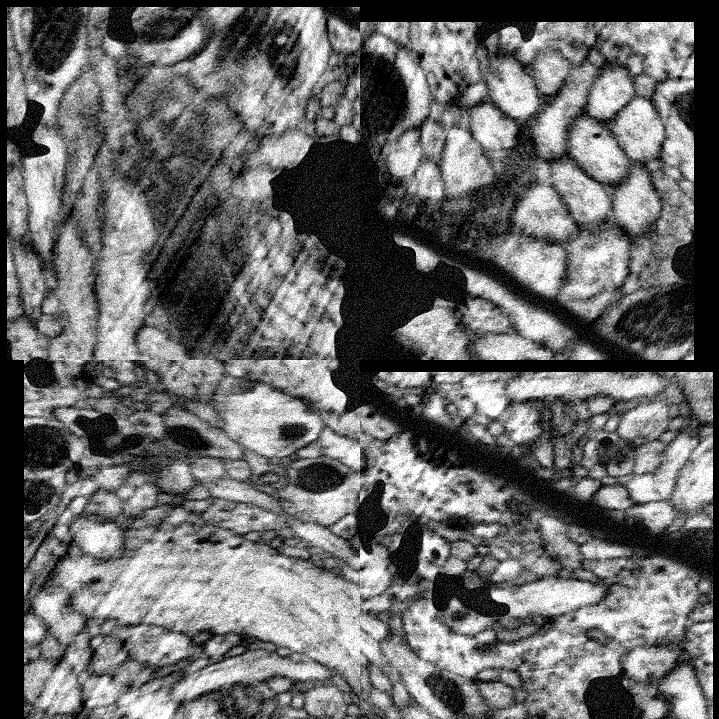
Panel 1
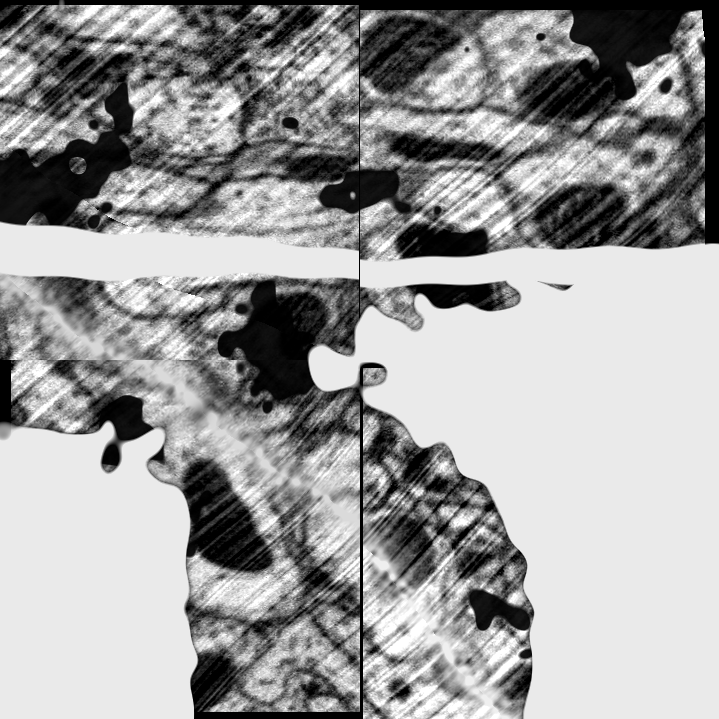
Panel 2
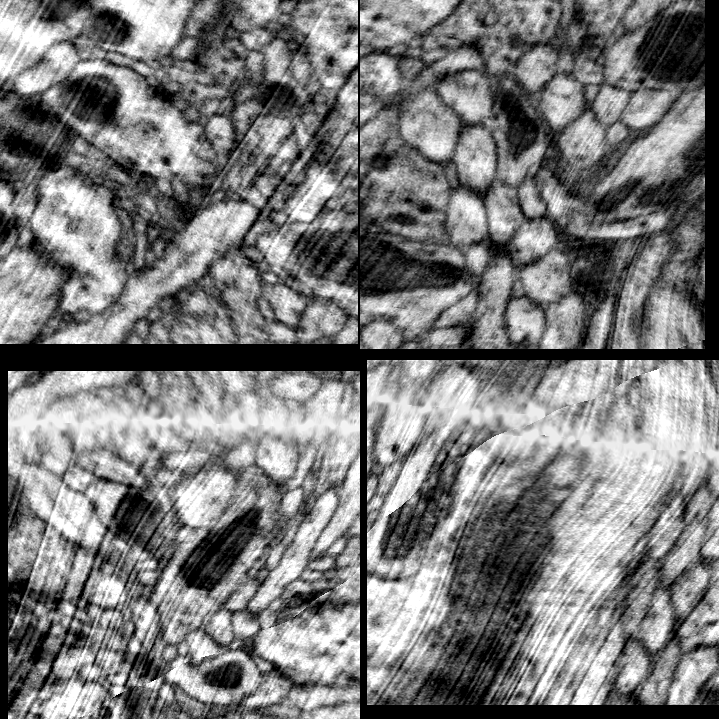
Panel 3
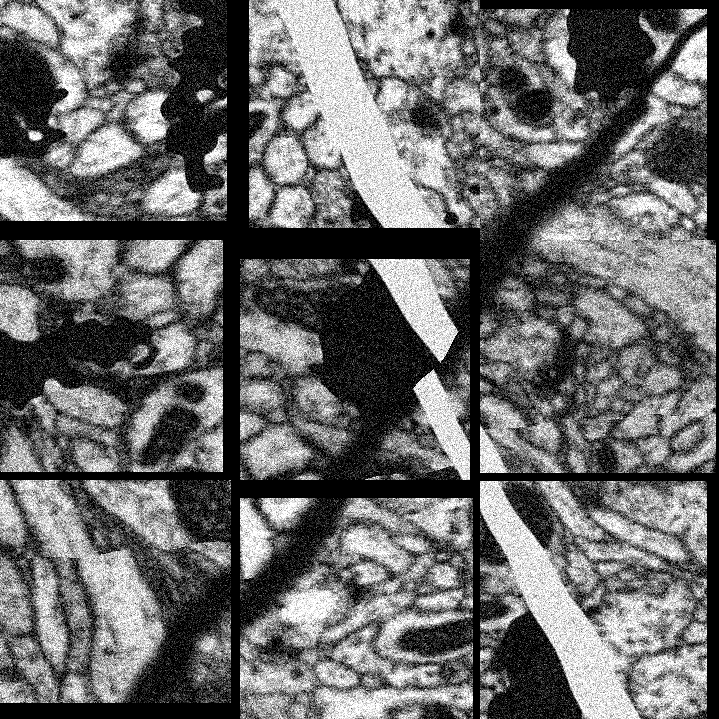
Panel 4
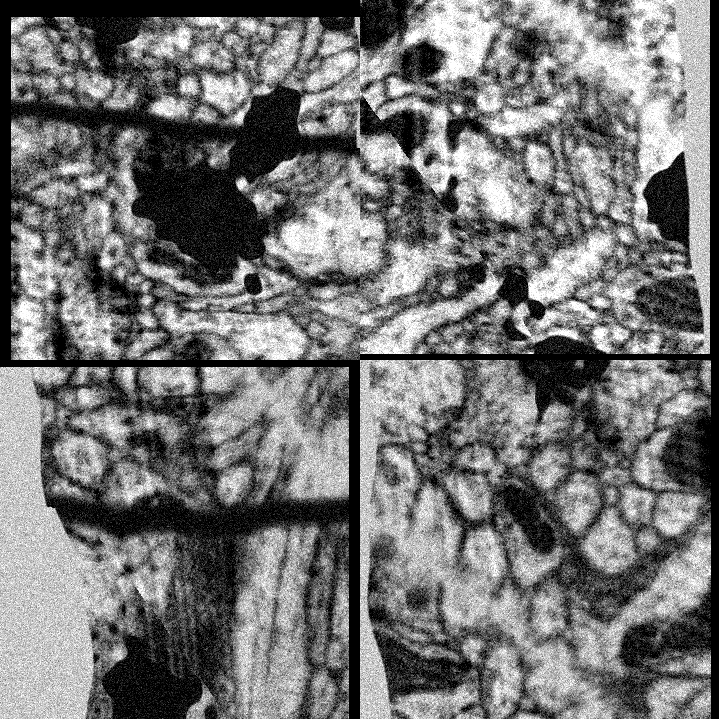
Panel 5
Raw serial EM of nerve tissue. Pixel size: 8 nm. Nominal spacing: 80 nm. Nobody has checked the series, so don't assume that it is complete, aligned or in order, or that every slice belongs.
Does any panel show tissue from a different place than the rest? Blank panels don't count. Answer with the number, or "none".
2

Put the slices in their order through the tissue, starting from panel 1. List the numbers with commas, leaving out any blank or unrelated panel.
1, 4, 5, 3

